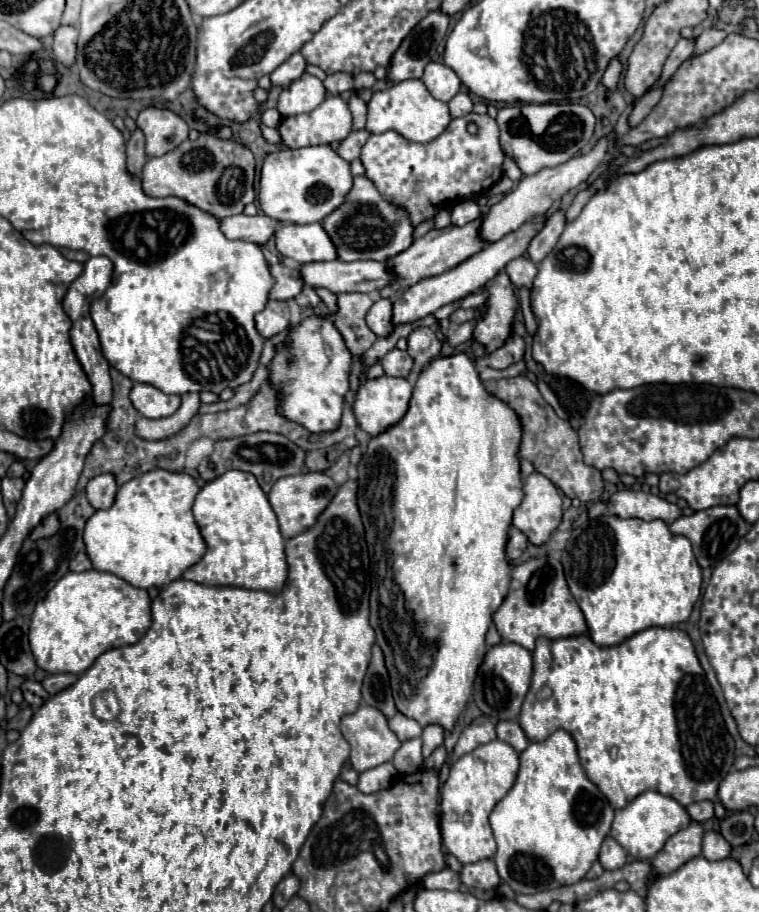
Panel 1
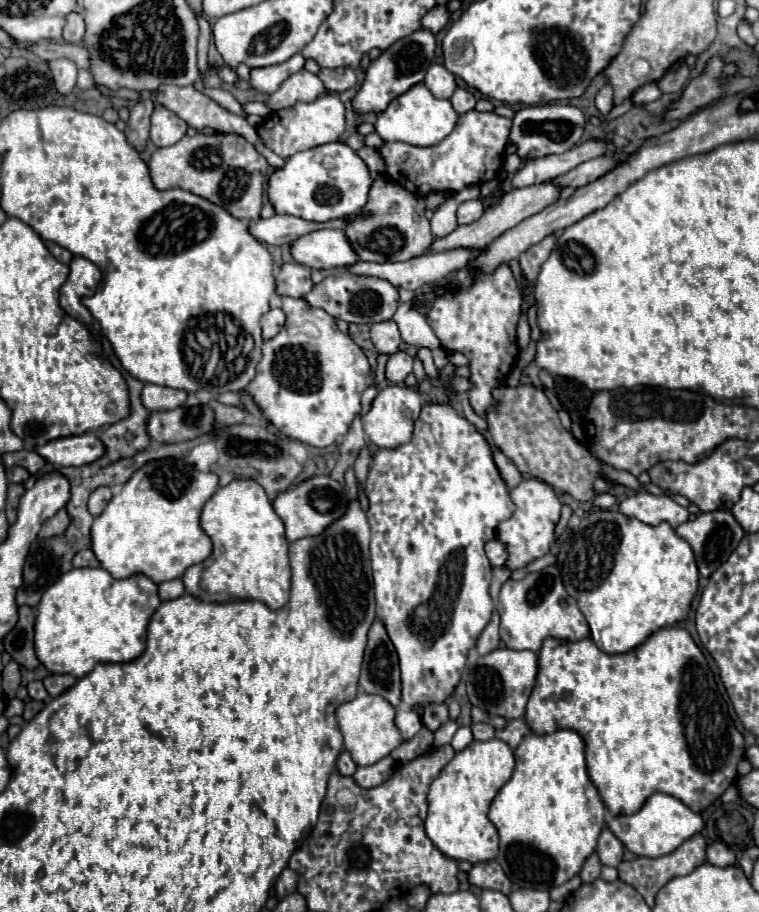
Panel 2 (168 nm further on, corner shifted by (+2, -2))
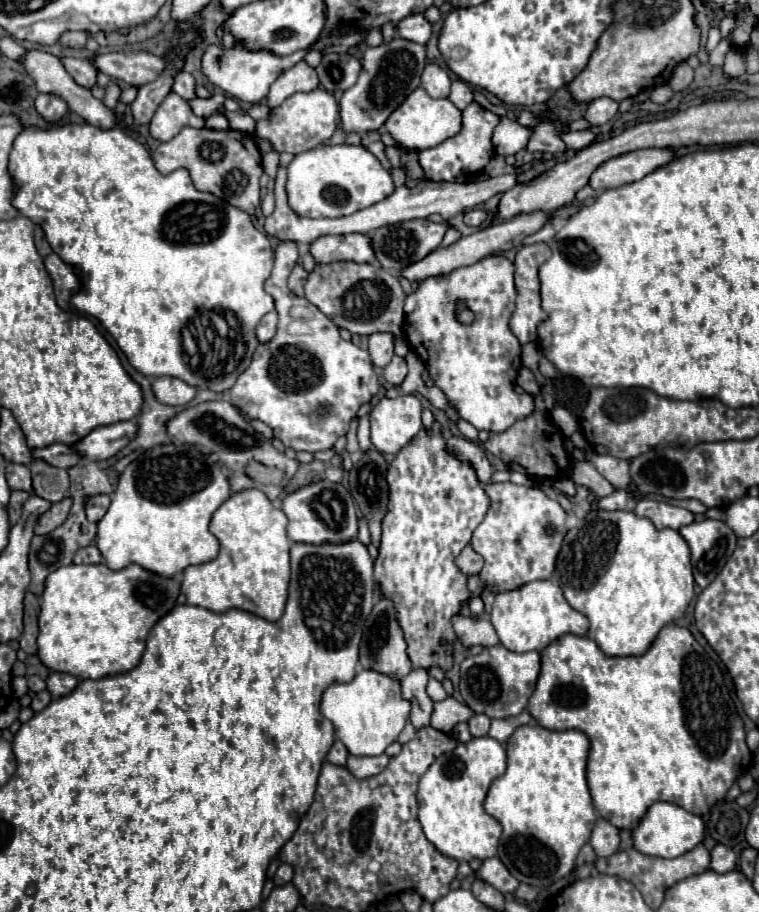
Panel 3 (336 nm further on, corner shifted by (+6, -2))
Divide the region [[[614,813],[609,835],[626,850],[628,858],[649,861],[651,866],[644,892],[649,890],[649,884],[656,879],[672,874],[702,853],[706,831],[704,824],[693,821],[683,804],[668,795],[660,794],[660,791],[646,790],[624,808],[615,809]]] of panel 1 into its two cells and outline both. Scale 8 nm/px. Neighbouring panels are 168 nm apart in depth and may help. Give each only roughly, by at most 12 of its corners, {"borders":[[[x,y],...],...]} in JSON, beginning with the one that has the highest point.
{"borders":[[[646,790],[614,810],[609,835],[649,861],[693,822],[683,804]],[[693,821],[649,860],[643,891],[700,856],[704,824]]]}

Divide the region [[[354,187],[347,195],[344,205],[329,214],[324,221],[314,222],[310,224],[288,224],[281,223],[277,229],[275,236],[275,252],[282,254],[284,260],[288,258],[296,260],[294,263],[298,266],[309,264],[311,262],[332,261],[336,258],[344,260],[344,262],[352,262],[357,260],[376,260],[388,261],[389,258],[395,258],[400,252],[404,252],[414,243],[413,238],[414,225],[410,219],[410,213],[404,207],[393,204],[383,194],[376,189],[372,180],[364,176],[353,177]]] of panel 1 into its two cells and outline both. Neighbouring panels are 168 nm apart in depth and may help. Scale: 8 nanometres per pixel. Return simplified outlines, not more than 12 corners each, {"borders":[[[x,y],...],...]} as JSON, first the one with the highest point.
{"borders":[[[353,177],[322,227],[338,259],[388,261],[414,225],[372,180]],[[321,222],[281,223],[275,252],[298,266],[338,258]]]}

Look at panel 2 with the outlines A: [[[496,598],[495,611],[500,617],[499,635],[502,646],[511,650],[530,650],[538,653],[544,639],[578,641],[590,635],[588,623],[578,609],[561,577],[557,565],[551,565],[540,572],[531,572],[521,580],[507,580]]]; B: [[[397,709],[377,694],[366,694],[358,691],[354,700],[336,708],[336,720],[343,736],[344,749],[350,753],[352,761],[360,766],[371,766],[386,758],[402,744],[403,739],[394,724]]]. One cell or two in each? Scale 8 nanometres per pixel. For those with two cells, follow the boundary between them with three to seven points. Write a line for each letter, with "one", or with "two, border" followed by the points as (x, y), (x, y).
A: one
B: one

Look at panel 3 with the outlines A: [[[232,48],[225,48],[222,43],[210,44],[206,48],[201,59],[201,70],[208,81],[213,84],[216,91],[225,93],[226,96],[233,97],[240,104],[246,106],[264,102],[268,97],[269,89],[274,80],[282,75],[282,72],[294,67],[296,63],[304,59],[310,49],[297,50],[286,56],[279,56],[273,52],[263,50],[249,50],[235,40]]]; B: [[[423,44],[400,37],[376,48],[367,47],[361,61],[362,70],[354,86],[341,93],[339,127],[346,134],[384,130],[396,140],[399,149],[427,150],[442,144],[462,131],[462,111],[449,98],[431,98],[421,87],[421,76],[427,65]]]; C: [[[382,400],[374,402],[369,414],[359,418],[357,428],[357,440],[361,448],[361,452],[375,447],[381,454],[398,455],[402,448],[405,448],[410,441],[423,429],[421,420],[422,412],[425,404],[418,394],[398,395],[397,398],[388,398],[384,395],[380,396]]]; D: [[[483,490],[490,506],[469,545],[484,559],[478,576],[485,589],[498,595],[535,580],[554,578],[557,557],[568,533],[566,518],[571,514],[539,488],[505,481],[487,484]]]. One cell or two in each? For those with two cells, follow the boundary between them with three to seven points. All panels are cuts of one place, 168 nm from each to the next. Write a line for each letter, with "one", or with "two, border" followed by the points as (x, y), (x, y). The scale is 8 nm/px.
A: one
B: two, border (420, 87), (416, 87), (389, 114), (383, 124), (383, 129)
C: two, border (369, 414), (370, 441), (373, 446)
D: one

